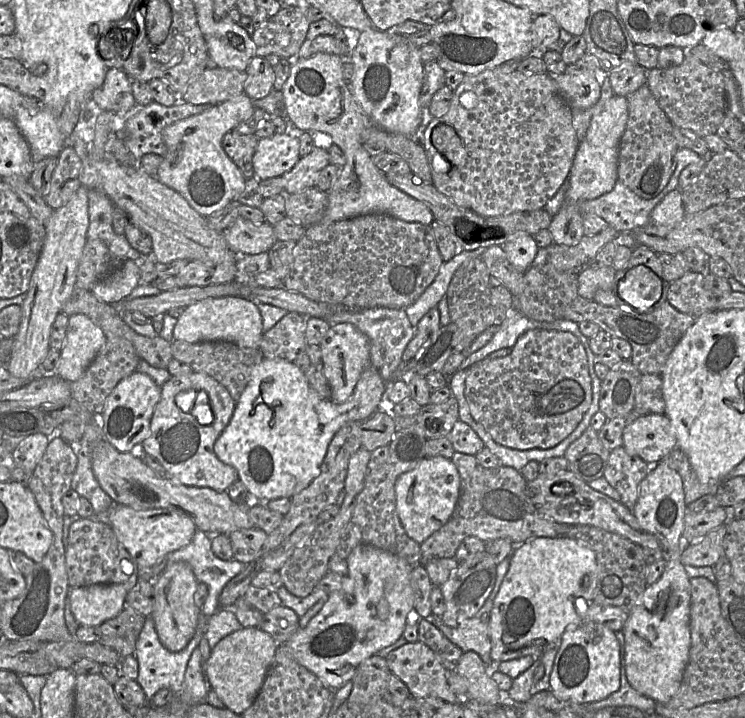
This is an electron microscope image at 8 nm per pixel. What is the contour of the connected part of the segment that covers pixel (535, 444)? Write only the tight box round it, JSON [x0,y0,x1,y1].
[465,329,592,450]

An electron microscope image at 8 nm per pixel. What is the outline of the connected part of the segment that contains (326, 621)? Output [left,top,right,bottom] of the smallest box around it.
[286,545,414,690]

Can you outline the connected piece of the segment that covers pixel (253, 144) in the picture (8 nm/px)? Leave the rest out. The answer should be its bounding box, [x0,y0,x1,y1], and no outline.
[222,131,259,179]

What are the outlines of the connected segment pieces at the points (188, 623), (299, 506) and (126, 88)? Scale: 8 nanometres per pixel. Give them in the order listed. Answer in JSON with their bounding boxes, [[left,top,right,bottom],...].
[[150,562,201,652],[262,421,362,555],[91,68,135,116]]

